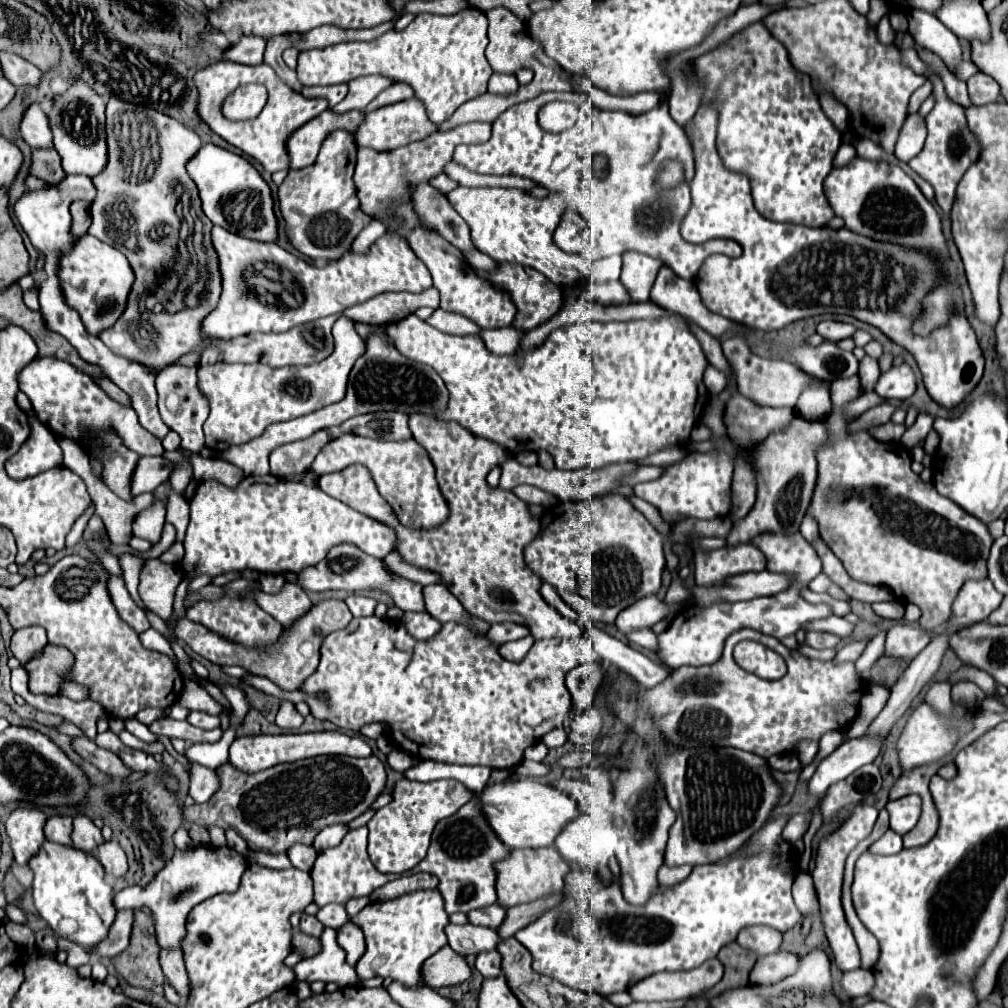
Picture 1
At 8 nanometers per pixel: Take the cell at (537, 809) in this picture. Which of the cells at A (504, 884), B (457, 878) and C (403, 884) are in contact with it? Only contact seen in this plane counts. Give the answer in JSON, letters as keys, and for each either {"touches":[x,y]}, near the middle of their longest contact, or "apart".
{"A":{"touches":[545,846]},"B":{"touches":[492,827]},"C":"apart"}

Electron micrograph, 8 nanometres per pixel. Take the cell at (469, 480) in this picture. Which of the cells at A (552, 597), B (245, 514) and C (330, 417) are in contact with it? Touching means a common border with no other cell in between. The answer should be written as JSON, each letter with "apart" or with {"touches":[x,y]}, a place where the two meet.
{"A":{"touches":[554,607]},"B":{"touches":[361,513]},"C":{"touches":[422,413]}}

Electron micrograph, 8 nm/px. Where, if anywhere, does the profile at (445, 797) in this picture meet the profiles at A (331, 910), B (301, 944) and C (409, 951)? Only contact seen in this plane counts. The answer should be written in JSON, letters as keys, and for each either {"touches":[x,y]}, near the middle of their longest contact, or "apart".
{"A":"apart","B":"apart","C":"apart"}

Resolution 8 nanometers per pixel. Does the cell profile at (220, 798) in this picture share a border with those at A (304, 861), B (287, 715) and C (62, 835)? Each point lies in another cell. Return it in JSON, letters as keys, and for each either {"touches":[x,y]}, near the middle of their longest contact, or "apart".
{"A":{"touches":[298,844]},"B":"apart","C":"apart"}

